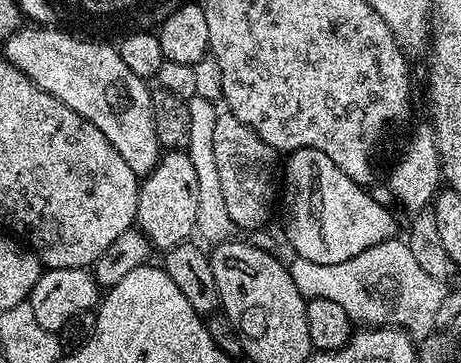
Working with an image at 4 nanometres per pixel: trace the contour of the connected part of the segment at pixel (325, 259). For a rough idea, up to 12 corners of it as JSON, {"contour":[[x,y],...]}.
{"contour":[[325,151],[281,169],[292,254],[344,263],[395,217]]}

